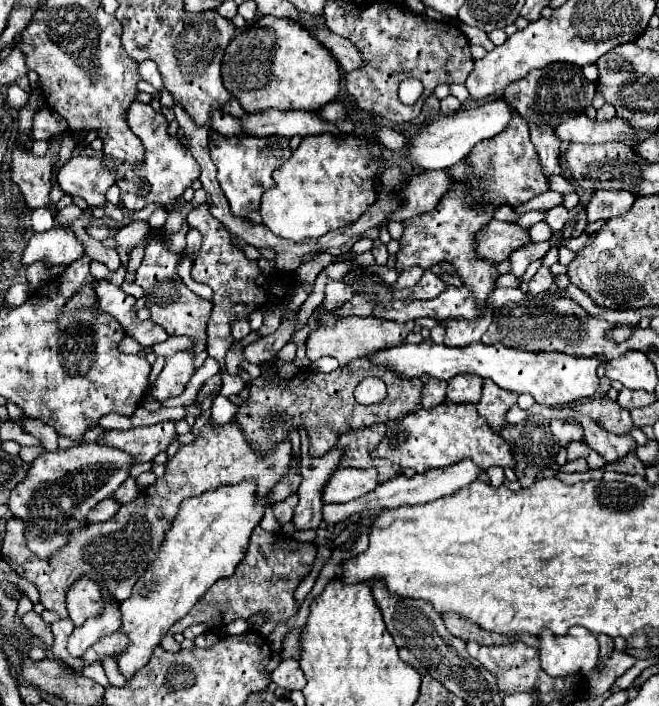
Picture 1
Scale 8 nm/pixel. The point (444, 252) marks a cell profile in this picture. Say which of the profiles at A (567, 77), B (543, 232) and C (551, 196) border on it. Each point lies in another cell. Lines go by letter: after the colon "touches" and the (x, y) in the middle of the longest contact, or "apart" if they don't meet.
A: touches (531, 141)
B: apart
C: touches (531, 198)

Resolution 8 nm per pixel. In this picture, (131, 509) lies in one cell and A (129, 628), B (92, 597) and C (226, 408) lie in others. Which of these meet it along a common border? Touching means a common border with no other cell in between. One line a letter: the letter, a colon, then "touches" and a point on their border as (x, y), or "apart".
A: touches (194, 496)
B: touches (73, 583)
C: touches (221, 423)

